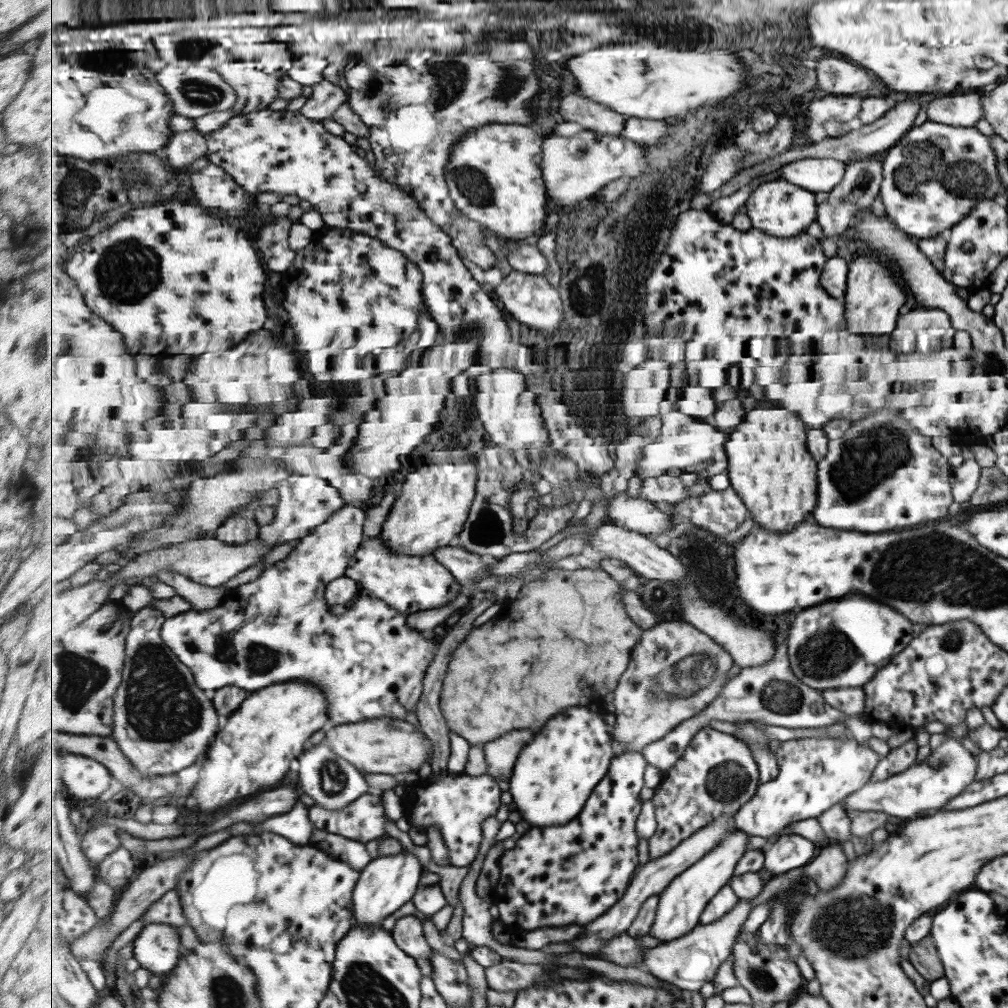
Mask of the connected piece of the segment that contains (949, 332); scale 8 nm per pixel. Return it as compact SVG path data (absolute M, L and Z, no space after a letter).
M913 307L905 314L899 314L896 318L895 328L889 333L889 350L893 354L909 354L917 350L917 336L923 336L923 332L929 336L929 350L931 352L952 346L952 338L956 330L950 325L949 315L939 309L927 309Z

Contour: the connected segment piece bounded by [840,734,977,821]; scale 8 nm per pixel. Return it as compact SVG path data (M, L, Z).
M945 734L942 744L930 750L929 755L919 763L913 763L908 770L893 774L884 780L867 782L840 801L841 808L858 811L877 811L894 820L908 820L923 814L941 811L941 808L957 796L968 784L975 781L976 758L965 750L958 738Z

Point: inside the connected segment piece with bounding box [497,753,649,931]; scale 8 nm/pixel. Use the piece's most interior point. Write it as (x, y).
(538, 888)

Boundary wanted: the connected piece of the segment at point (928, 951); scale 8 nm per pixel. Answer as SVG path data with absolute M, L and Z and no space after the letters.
M929 935L910 946L907 960L929 984L932 980L943 977L943 967Z

